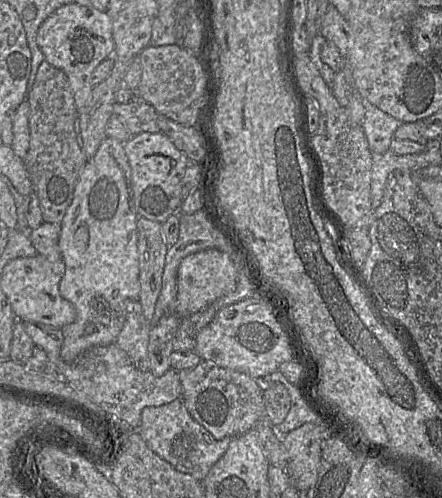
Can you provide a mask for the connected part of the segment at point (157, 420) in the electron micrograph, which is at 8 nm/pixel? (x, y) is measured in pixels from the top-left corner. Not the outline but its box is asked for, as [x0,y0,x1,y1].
[137,397,232,482]

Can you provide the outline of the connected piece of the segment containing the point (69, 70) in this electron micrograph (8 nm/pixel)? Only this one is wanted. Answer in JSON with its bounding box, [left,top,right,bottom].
[36,4,114,116]

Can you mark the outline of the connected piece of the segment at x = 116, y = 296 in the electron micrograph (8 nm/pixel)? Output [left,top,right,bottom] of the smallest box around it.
[59,137,139,362]

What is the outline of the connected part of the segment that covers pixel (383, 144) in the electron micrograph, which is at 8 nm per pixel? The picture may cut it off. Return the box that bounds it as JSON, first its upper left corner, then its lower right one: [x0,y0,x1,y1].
[362,98,402,154]

